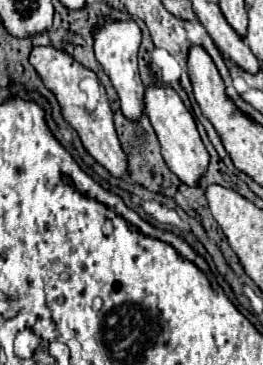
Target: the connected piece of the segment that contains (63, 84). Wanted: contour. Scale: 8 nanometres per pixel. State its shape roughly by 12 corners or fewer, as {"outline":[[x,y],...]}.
{"outline":[[34,47],[30,63],[56,95],[86,151],[114,177],[126,175],[112,109],[94,113],[78,87],[94,77],[70,53]]}

